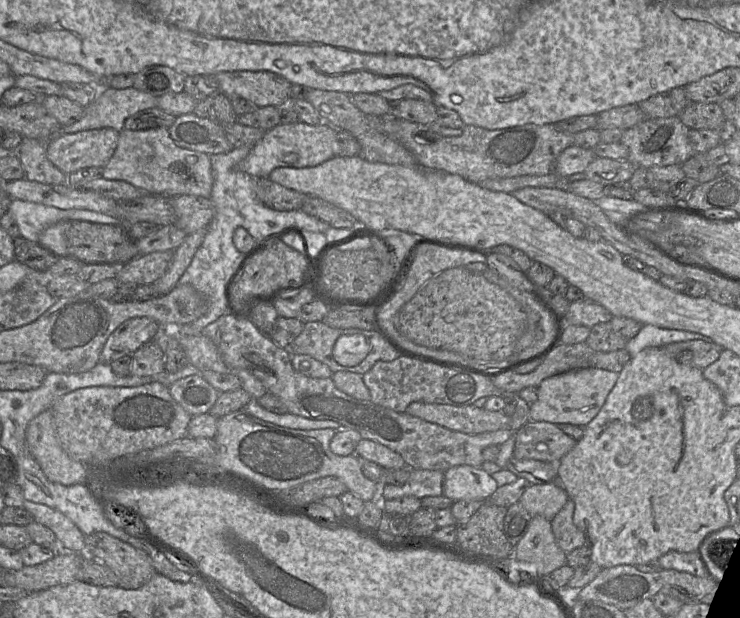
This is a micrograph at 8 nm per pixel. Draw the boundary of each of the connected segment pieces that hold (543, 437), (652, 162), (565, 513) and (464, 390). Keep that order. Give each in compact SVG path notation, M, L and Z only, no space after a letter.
M528 421L515 432L513 458L558 463L576 442L556 424Z
M645 118L630 129L623 130L620 142L628 149L628 158L635 166L658 167L673 164L682 165L693 154L694 149L689 139L690 128L679 118Z
M568 499L567 503L551 520L551 528L556 543L565 553L586 544L586 537L573 523L575 504Z
M400 356L393 361L378 361L363 374L371 402L396 412L405 412L413 402L448 404L455 406L472 405L481 397L501 395L493 380L475 369L446 368Z

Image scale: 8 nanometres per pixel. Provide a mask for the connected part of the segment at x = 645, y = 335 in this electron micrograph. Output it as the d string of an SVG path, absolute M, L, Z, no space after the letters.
M644 325L638 334L629 340L625 346L630 357L650 347L664 347L675 342L688 342L691 340L710 341L709 338L694 332L660 328L654 325Z

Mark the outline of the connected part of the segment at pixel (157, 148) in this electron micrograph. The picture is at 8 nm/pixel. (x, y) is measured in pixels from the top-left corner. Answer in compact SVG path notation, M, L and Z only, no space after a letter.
M163 127L119 132L117 147L100 176L108 180L126 181L151 195L176 197L194 195L209 198L213 188L213 175L209 155L181 148Z

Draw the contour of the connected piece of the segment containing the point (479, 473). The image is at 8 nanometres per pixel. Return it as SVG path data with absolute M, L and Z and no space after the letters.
M454 466L445 471L443 495L459 500L486 501L498 488L497 482L481 467Z

